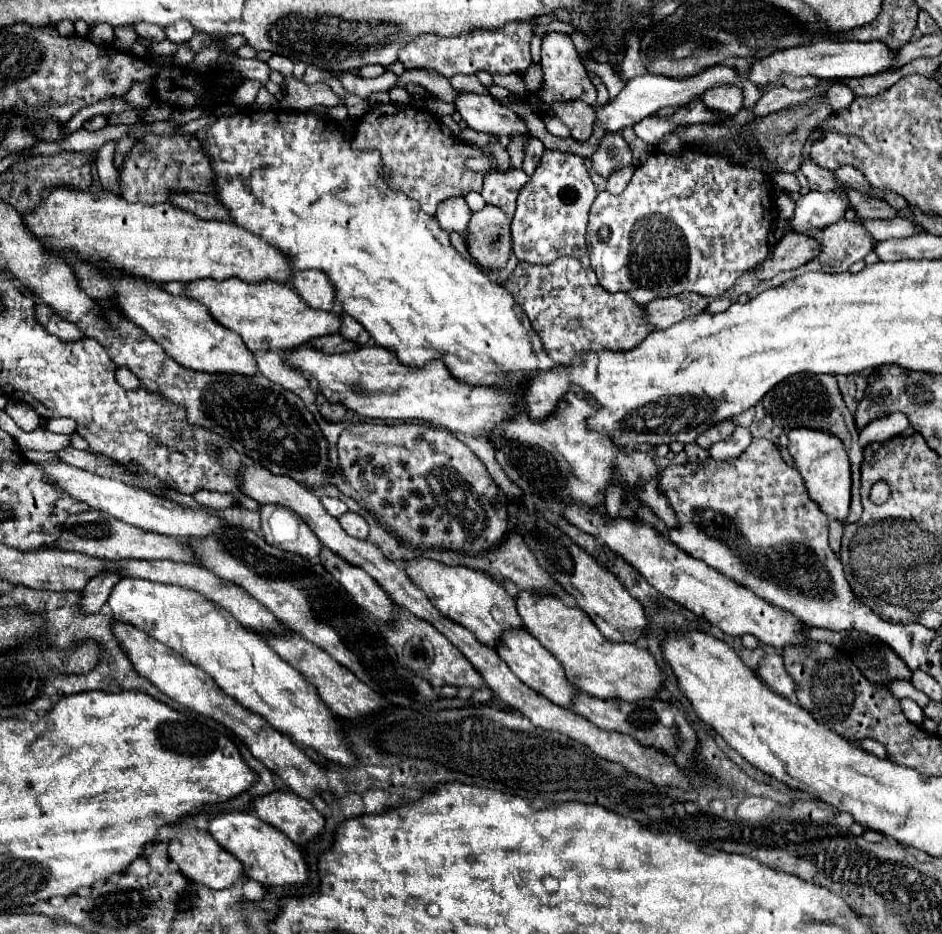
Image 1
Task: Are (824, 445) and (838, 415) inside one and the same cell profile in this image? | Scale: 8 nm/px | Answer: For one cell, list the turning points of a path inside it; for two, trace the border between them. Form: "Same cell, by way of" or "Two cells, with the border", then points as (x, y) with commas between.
Two cells, with the border (787, 432), (794, 428), (809, 428), (813, 431), (827, 432), (829, 435), (836, 436), (837, 439), (841, 440), (851, 464), (851, 508), (846, 522)

